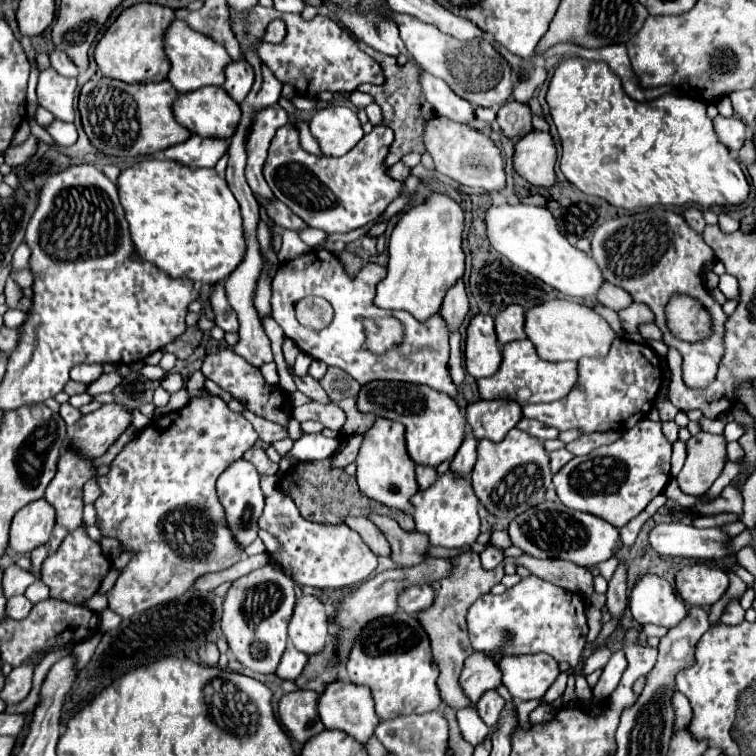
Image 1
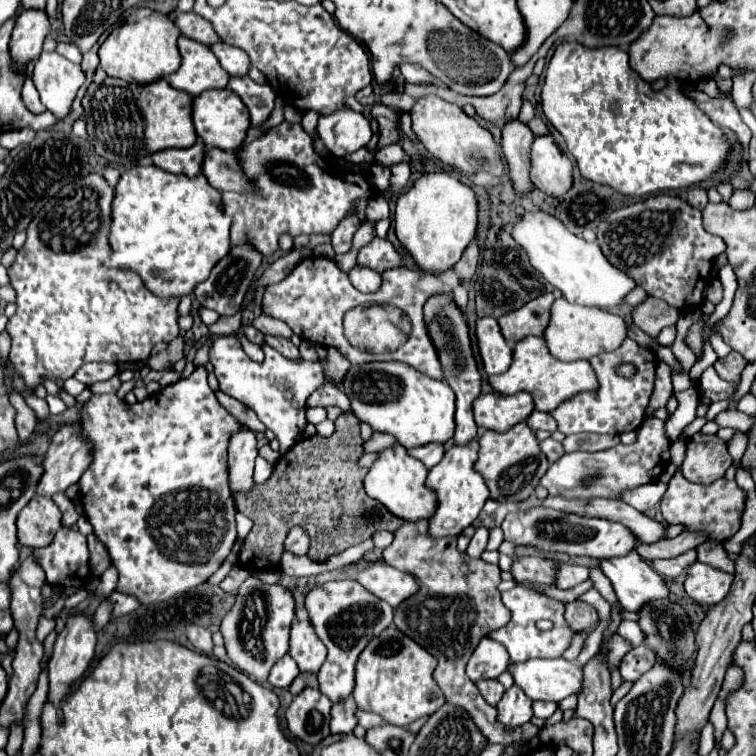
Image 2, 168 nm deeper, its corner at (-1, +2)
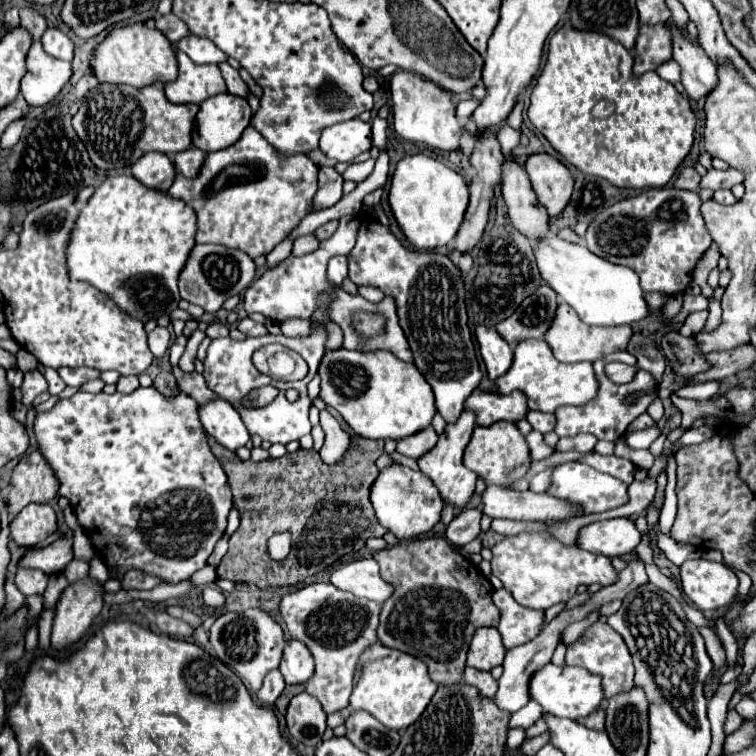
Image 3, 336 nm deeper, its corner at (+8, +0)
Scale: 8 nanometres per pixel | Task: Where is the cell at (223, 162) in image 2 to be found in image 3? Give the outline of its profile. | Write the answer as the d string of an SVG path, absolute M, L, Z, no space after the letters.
M192 147L192 149L186 149L186 151L180 151L180 153L172 155L172 165L184 177L196 177L196 173L198 173L204 157L206 157L204 151Z

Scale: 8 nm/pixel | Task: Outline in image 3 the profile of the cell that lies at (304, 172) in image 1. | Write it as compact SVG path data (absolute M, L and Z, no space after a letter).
M250 125L242 133L240 141L236 141L236 145L216 153L206 153L204 165L196 177L186 181L184 175L176 175L168 195L192 205L198 225L196 243L220 243L232 249L240 249L256 259L270 253L310 213L312 197L318 189L318 167L304 155L292 155L288 161L280 161L276 155L278 153L272 149L272 145L268 145L268 141Z

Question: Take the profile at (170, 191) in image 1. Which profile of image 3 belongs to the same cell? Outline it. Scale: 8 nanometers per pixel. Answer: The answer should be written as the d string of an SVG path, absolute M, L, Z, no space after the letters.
M132 175L108 177L88 199L70 233L66 247L68 277L100 289L112 297L112 301L116 301L124 313L130 313L138 321L158 319L162 315L170 315L178 307L180 295L176 283L190 255L190 249L194 247L194 235L196 215L190 205L180 199L172 199L166 193L144 187Z

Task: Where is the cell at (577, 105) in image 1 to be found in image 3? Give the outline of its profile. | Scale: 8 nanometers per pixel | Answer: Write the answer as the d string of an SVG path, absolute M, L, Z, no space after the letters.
M562 27L548 47L548 61L530 95L528 119L548 139L548 143L576 169L586 175L612 181L616 187L664 187L676 173L694 143L696 117L688 97L656 73L636 77L632 73L632 53L608 35Z

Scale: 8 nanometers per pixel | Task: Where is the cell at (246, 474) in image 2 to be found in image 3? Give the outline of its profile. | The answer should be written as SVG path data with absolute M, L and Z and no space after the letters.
M214 399L204 405L198 405L198 417L208 435L212 435L220 445L236 451L248 443L248 431L228 401Z

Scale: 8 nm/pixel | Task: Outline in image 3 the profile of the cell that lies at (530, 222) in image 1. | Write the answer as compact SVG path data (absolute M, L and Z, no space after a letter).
M544 237L534 243L540 275L550 287L580 315L586 325L632 325L650 315L636 273L624 265L612 265L590 253L584 245L568 243L558 237Z

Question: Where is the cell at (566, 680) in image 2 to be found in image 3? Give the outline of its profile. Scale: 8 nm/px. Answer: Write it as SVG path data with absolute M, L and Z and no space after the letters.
M546 665L544 669L536 671L530 679L530 697L542 705L542 709L556 717L568 717L568 719L580 719L592 715L602 703L604 703L604 691L602 691L602 677L588 673L580 667L556 667Z

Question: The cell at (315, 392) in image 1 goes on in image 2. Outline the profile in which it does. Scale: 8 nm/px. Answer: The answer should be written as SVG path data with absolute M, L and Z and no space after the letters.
M265 335L265 341L267 345L271 345L273 349L281 351L281 355L285 355L287 359L301 359L299 355L299 349L289 341L289 339L283 339L283 337L271 337L271 335Z

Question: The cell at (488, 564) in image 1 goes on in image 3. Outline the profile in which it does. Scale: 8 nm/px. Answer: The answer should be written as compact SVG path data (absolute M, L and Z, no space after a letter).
M478 509L460 511L446 527L446 539L458 547L470 543L480 533L480 517L482 517L482 511Z

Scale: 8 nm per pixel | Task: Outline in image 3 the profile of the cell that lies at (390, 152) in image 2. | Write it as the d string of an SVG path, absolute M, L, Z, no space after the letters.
M374 159L362 161L362 163L352 163L346 171L344 171L344 179L346 181L354 181L354 183L362 183L374 169Z

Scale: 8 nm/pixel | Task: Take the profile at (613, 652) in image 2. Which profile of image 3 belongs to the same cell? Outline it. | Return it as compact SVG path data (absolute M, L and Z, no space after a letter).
M596 621L594 625L590 625L572 645L568 645L566 665L584 667L590 673L602 675L606 699L618 693L626 693L628 689L634 687L634 665L628 653L628 647L624 645L624 639L620 637L620 633L616 633L608 623L602 623L602 621Z

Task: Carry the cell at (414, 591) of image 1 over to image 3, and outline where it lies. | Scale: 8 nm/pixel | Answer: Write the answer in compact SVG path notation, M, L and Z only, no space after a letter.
M372 557L358 559L330 575L330 583L342 591L348 591L356 597L364 597L376 603L384 603L392 595L392 587L382 581L378 565Z

